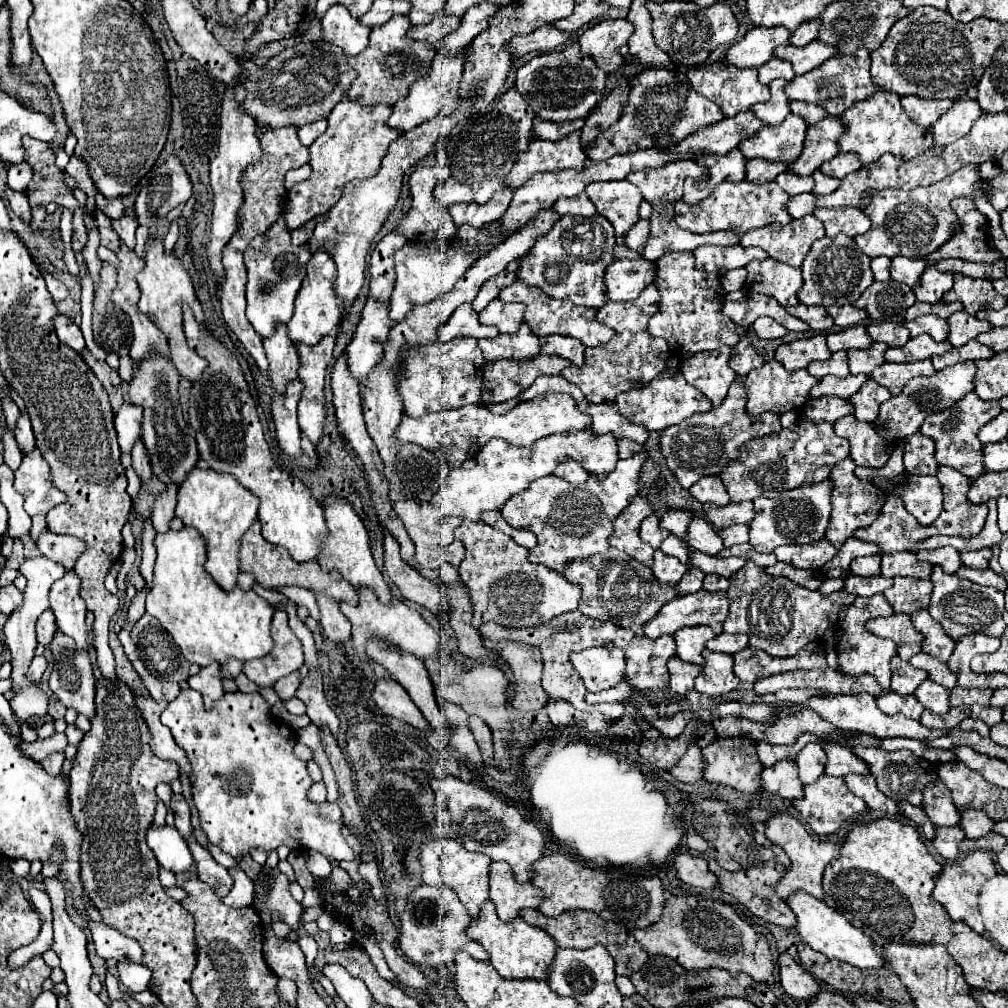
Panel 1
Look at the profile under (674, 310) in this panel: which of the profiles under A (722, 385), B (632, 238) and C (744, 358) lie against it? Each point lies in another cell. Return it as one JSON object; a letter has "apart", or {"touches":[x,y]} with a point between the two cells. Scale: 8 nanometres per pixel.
{"A":{"touches":[707,350]},"B":"apart","C":{"touches":[740,339]}}

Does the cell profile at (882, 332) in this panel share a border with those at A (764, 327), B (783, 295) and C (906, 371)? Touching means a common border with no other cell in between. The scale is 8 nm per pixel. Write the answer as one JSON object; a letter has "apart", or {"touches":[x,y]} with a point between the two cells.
{"A":"apart","B":"apart","C":"apart"}

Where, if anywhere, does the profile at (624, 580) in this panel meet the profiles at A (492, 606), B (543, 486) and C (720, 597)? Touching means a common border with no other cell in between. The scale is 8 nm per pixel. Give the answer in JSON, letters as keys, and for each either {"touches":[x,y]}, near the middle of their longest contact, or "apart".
{"A":{"touches":[575,584]},"B":{"touches":[584,558]},"C":{"touches":[646,624]}}

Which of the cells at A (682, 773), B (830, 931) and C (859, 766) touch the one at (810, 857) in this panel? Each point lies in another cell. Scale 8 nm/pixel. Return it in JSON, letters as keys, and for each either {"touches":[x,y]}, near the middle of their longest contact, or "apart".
{"A":"apart","B":{"touches":[805,892]},"C":"apart"}

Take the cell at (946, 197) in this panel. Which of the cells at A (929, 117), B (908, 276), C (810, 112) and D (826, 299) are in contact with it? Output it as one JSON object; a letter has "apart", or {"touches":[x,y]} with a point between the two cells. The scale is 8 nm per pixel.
{"A":"apart","B":{"touches":[908,257]},"C":"apart","D":{"touches":[860,248]}}

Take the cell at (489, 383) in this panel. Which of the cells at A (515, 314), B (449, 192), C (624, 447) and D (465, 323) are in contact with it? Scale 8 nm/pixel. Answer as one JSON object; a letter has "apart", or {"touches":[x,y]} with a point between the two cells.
{"A":"apart","B":"apart","C":"apart","D":"apart"}

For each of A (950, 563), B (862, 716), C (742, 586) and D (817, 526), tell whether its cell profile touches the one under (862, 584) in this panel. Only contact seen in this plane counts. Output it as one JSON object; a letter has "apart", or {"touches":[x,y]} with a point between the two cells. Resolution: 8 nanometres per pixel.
{"A":"apart","B":"apart","C":{"touches":[849,592]},"D":"apart"}

